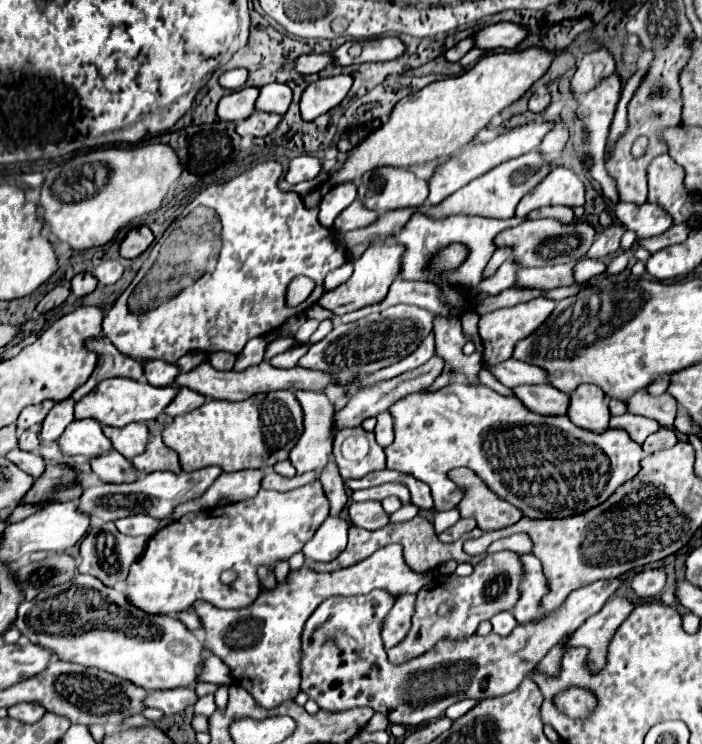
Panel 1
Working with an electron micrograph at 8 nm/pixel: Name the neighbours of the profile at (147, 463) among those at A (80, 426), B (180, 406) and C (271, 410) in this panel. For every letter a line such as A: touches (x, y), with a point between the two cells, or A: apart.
A: apart
B: apart
C: touches (173, 450)

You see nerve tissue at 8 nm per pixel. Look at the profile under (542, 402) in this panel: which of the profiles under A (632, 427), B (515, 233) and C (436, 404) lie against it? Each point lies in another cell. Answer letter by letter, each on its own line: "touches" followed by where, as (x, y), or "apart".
A: apart
B: apart
C: touches (534, 410)

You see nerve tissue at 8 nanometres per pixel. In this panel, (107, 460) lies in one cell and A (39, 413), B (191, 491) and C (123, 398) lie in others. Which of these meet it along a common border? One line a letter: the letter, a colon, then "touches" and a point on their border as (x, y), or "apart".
A: apart
B: touches (121, 482)
C: apart

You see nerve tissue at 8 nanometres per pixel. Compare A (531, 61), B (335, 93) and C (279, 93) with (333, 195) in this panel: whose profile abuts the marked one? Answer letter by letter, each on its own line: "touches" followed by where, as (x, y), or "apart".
A: touches (339, 183)
B: apart
C: apart

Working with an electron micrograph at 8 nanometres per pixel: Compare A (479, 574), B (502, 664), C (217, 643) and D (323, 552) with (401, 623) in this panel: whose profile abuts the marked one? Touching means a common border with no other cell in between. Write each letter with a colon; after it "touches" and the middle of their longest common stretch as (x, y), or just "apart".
A: touches (409, 629)
B: touches (379, 633)
C: touches (405, 593)
D: apart

